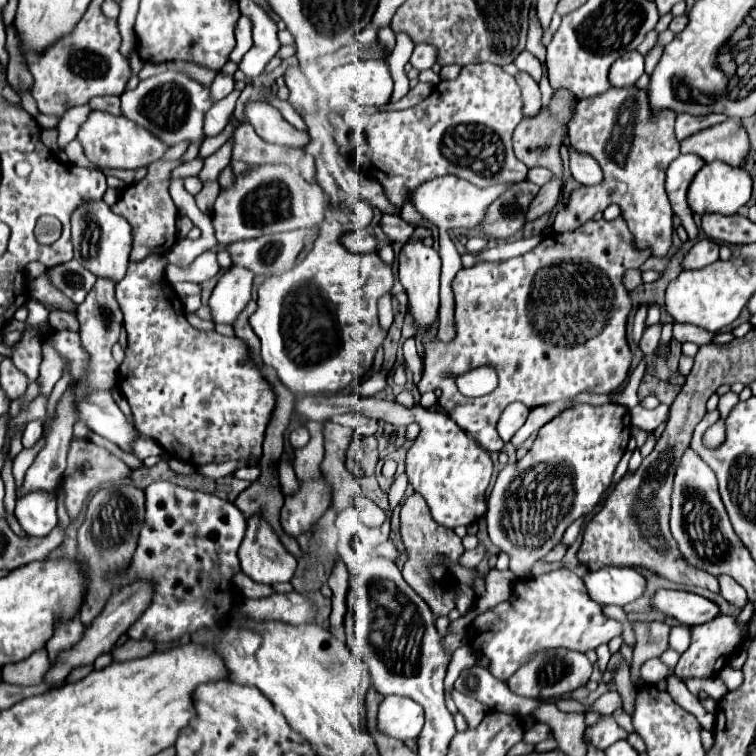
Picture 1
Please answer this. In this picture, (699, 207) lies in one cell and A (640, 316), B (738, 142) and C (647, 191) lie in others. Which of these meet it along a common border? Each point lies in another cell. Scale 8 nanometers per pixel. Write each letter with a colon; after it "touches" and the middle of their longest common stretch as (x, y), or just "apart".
A: apart
B: touches (723, 162)
C: apart

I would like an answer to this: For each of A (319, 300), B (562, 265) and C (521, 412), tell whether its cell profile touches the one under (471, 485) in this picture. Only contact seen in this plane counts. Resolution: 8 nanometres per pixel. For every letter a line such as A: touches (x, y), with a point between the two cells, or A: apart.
A: touches (321, 393)
B: touches (466, 432)
C: apart

